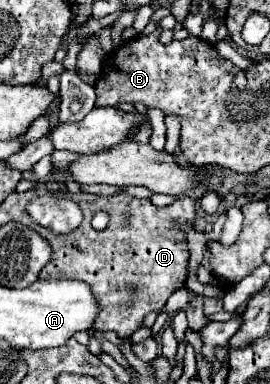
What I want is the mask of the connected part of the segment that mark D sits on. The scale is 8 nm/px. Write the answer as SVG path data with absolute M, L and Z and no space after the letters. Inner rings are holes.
M78 193L78 195L72 195L72 199L80 205L80 209L84 213L84 221L80 223L78 229L74 229L68 235L58 235L58 233L48 231L46 227L40 227L40 231L52 245L52 259L48 263L48 275L40 275L40 279L44 279L44 281L48 281L48 279L80 279L80 281L88 283L96 301L98 301L98 307L100 307L100 313L94 319L94 327L102 333L116 331L120 337L130 339L134 331L144 327L144 317L148 313L160 311L164 307L166 299L176 289L186 285L186 261L188 261L186 235L182 235L182 231L178 231L178 229L172 229L168 223L172 219L192 223L194 221L194 201L186 195L182 195L168 207L156 207L156 205L152 205L150 199L136 199L136 197L130 197L124 193L118 193L112 197ZM96 211L104 211L110 215L110 223L102 231L96 231L90 225ZM130 285L138 289L136 297L130 297L130 293L126 291Z

